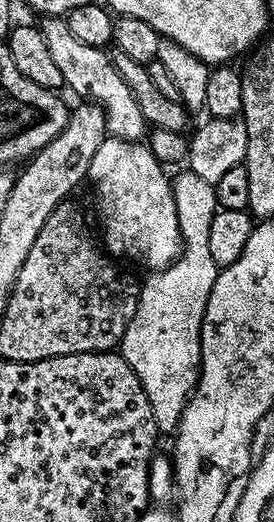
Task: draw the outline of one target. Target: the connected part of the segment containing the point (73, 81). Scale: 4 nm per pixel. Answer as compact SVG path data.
M45 17L40 20L39 26L47 41L47 49L51 49L51 58L63 73L65 87L81 95L77 97L82 100L98 103L104 109L108 134L115 139L144 140L147 135L145 118L131 89L127 87L127 81L123 81L115 69L112 58L102 48L77 40L75 33L71 33L68 18Z

